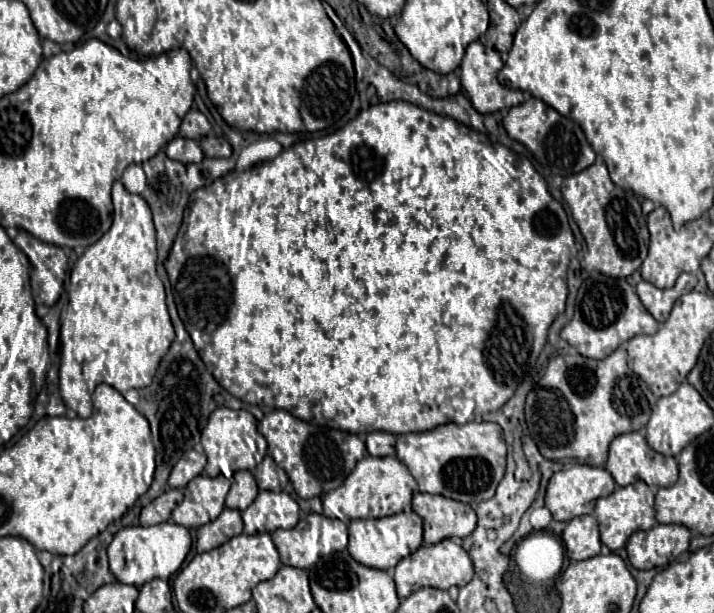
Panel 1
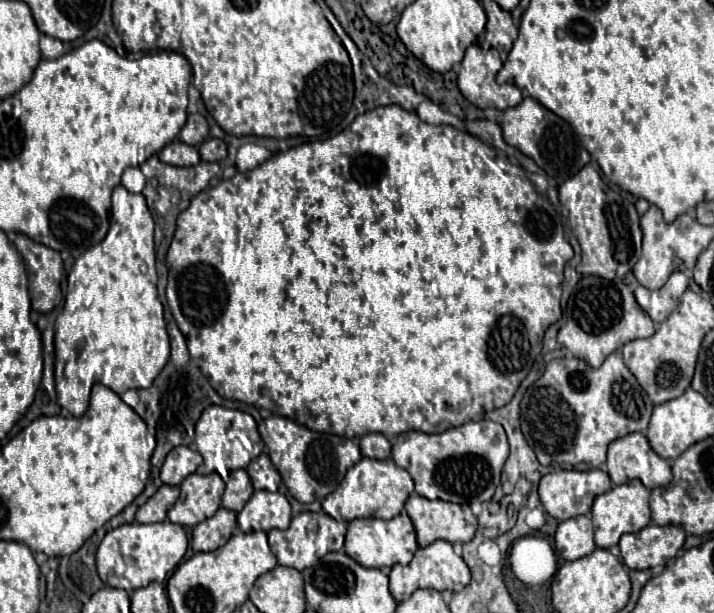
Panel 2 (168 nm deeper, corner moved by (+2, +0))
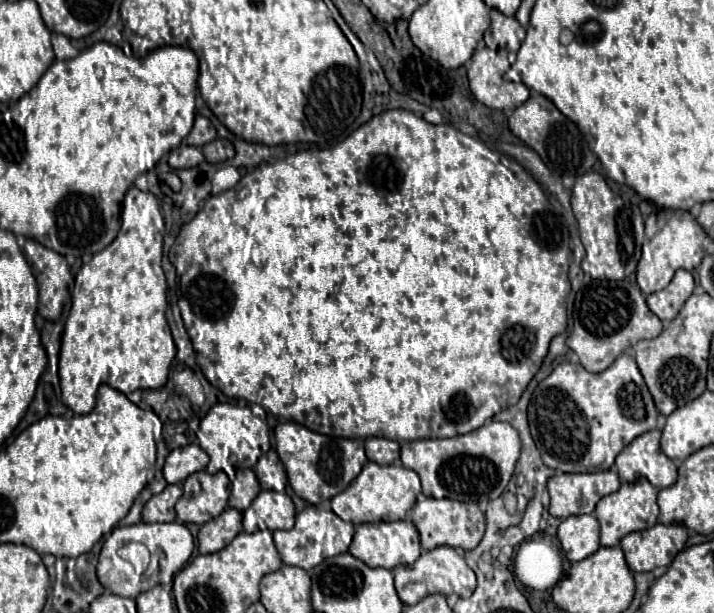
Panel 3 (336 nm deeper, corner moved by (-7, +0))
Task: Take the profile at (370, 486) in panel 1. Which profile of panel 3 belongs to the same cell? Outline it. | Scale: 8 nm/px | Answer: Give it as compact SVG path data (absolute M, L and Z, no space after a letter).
M369 461L363 465L363 471L349 483L349 487L331 499L331 509L343 521L351 521L353 525L399 521L405 519L407 511L415 505L419 493L421 493L421 483L415 471L403 465L377 465Z

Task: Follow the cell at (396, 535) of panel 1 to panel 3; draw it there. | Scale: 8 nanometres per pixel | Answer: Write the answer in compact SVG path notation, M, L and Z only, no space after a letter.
M403 519L403 521L393 521L393 523L363 523L357 527L353 543L349 547L349 553L369 567L383 567L383 569L393 569L397 565L413 565L421 553L419 545L419 533L413 521Z

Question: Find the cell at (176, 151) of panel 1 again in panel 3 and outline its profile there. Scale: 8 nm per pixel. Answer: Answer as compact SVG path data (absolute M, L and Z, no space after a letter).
M181 143L177 149L173 149L169 153L169 165L173 169L185 169L185 167L193 167L193 165L199 165L201 161L205 161L201 149L193 147L193 145L187 145L187 143Z

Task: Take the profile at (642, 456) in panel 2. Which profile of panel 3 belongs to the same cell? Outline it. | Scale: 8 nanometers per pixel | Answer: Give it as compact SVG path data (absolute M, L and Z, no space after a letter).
M647 431L639 437L635 437L615 459L615 465L617 465L617 473L619 473L619 479L623 481L635 481L639 477L645 477L649 479L657 489L663 489L663 487L669 487L677 481L677 465L661 451L659 447L659 437L661 437L661 431Z

